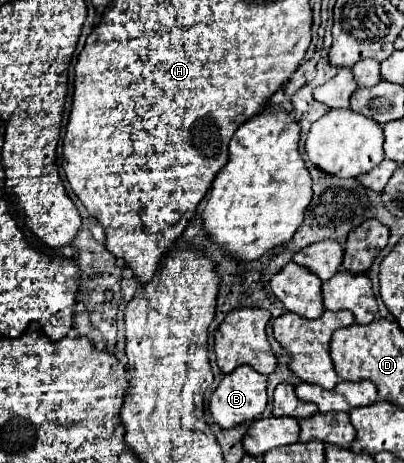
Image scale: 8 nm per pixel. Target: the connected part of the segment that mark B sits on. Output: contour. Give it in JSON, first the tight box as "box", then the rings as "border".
{"box":[209,365,267,429],"border":[[[241,365],[233,373],[223,375],[219,387],[213,391],[213,395],[209,399],[211,417],[223,429],[231,429],[247,419],[249,421],[257,419],[265,411],[265,405],[267,405],[267,377],[257,373],[249,365]]]}

